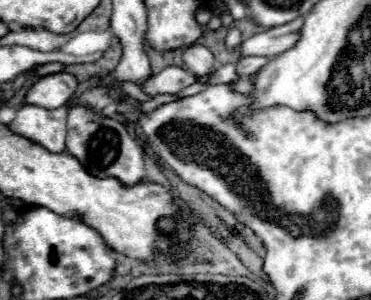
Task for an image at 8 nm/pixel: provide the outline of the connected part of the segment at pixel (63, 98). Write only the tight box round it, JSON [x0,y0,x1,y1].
[24,71,78,109]

